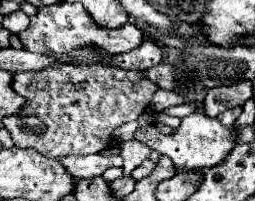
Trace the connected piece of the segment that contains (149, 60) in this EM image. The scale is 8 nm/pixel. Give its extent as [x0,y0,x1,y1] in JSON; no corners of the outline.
[113,41,163,71]

